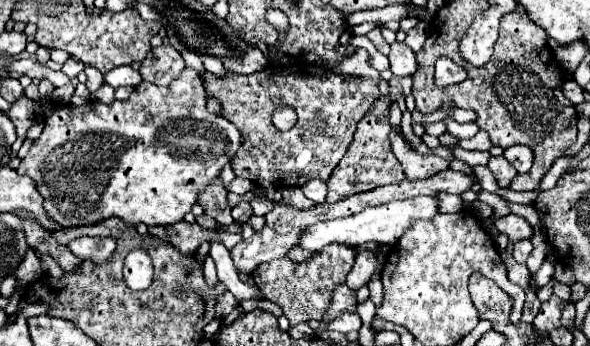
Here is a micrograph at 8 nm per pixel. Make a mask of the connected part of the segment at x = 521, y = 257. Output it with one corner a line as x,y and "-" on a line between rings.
524,240
524,242
516,242
514,244
512,256
514,256
516,262
526,262
526,258
528,258
530,252
532,252
532,244
530,244
530,240

